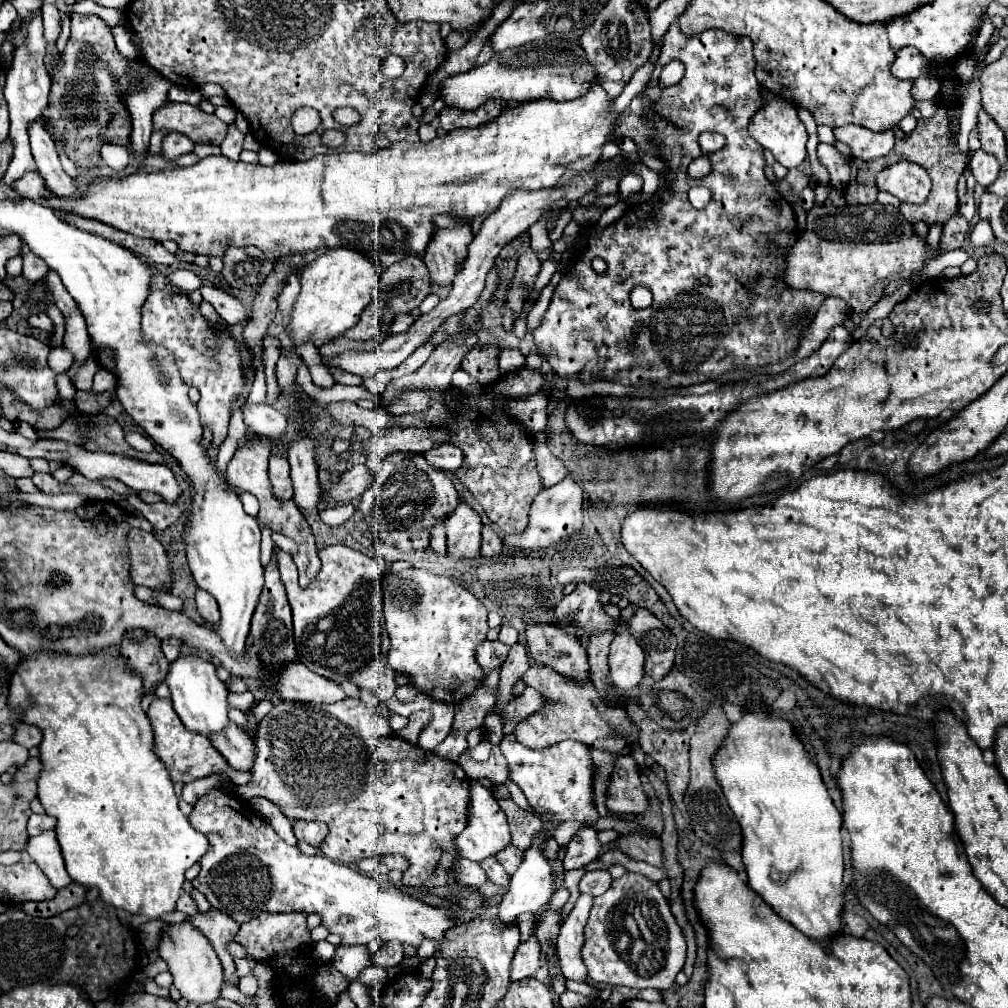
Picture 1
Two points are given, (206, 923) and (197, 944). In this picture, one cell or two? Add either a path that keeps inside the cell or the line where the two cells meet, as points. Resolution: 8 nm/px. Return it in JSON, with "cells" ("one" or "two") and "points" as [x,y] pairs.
{"cells":"two","points":[[190,921],[206,936],[210,941],[211,947],[216,951],[223,968],[225,983]]}

